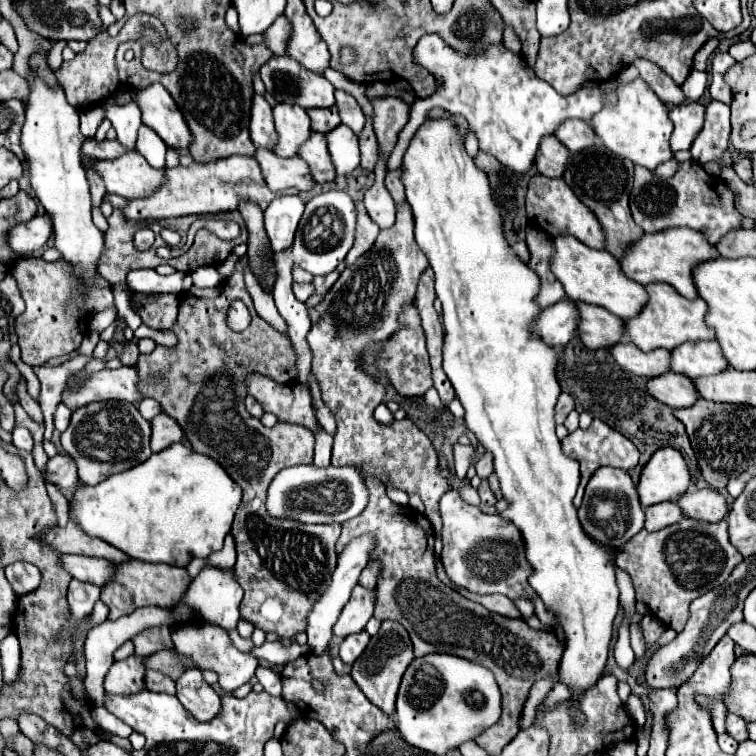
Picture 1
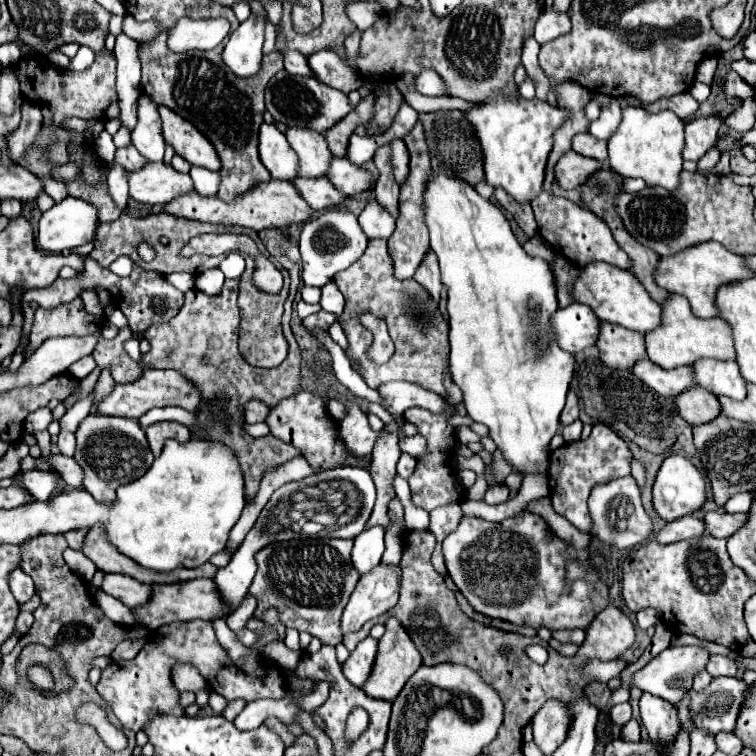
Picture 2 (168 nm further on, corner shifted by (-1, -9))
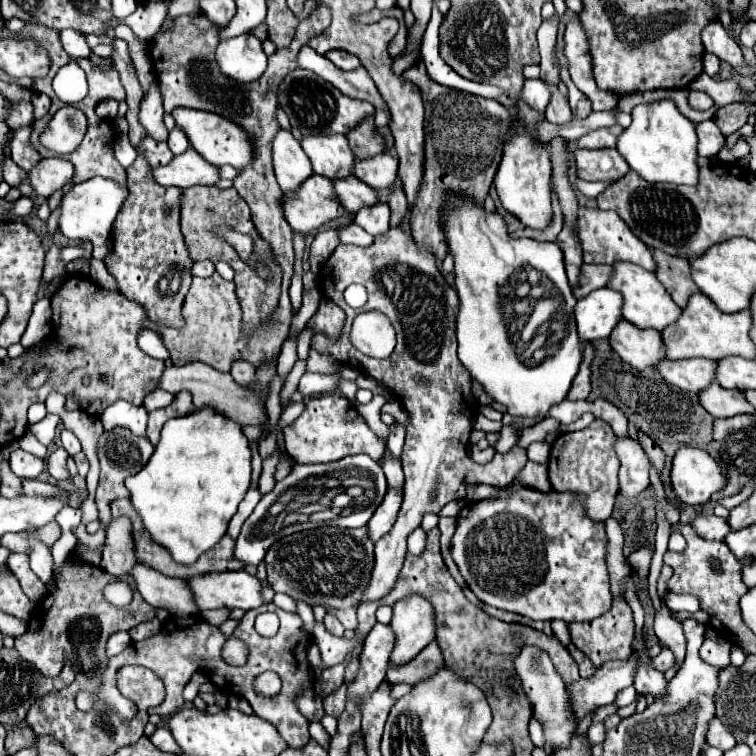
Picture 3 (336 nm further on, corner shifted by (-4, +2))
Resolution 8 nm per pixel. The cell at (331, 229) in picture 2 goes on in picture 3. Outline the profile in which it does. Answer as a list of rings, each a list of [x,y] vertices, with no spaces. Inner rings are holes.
[[[348,221],[342,227],[338,227],[338,237],[340,237],[340,245],[360,245],[360,247],[368,247],[374,241],[374,237],[370,233],[366,233],[354,221]]]

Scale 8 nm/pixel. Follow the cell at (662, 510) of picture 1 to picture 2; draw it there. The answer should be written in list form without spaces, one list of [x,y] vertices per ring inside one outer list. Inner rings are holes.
[[[683,516],[679,520],[667,522],[661,532],[657,532],[657,540],[661,544],[671,544],[679,540],[689,540],[705,534],[705,522],[697,516]]]

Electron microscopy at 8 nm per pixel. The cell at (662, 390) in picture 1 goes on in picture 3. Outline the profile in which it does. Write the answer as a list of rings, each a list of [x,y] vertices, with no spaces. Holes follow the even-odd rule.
[[[716,381],[710,383],[700,395],[700,405],[712,415],[712,417],[732,417],[738,413],[754,413],[752,405],[744,399],[744,395],[736,389],[724,389]]]

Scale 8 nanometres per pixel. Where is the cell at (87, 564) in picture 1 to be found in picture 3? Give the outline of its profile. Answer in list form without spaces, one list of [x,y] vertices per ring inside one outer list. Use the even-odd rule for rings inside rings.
[[[134,565],[130,575],[134,577],[136,589],[146,603],[152,607],[162,607],[176,617],[198,615],[196,605],[192,605],[192,593],[182,579],[170,579],[146,565]]]

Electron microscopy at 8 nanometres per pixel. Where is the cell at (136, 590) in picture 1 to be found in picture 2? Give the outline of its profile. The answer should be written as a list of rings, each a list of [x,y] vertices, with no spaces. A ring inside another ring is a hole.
[[[197,578],[189,582],[177,582],[177,584],[155,584],[153,594],[147,604],[133,610],[137,620],[149,628],[157,630],[163,624],[171,622],[189,622],[189,620],[217,620],[227,618],[231,614],[231,608],[221,600],[221,594],[215,590],[215,582],[209,578]]]

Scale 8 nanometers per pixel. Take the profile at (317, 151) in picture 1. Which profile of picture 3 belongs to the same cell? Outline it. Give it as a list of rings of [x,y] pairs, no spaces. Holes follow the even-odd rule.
[[[380,153],[362,161],[356,159],[352,165],[352,175],[356,175],[372,189],[390,187],[398,179],[398,159],[388,153]]]

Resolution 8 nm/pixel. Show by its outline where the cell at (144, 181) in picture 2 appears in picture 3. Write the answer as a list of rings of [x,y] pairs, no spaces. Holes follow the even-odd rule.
[[[188,147],[186,153],[176,155],[168,165],[152,169],[152,177],[158,185],[186,189],[192,185],[214,185],[218,181],[218,169]]]

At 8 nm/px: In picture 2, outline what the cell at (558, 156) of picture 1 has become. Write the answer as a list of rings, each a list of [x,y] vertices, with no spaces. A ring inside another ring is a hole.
[[[569,150],[557,162],[555,178],[557,178],[561,188],[573,190],[573,188],[579,188],[593,172],[597,172],[597,168],[603,168],[603,162],[587,158],[587,156],[581,156],[581,154]]]

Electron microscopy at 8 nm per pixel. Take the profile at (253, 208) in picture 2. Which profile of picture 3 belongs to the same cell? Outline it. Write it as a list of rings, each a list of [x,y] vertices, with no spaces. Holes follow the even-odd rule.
[[[310,175],[296,191],[286,193],[282,199],[282,211],[290,227],[302,233],[318,229],[336,217],[348,215],[348,211],[344,211],[332,195],[332,181],[320,175]]]

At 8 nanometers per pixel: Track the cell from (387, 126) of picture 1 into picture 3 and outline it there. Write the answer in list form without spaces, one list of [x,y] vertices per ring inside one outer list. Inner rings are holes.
[[[394,185],[392,187],[392,193],[390,193],[390,197],[388,197],[388,205],[390,205],[390,209],[392,209],[392,219],[390,219],[390,225],[392,227],[396,227],[398,223],[400,223],[400,217],[404,217],[404,213],[406,213],[406,195],[404,195],[404,189],[400,187],[400,185]]]

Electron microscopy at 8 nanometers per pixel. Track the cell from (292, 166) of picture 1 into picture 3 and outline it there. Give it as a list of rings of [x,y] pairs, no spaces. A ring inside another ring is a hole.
[[[352,175],[344,177],[344,179],[336,179],[336,181],[332,181],[332,185],[334,185],[336,199],[350,213],[356,213],[362,207],[370,207],[370,205],[378,203],[376,191]]]

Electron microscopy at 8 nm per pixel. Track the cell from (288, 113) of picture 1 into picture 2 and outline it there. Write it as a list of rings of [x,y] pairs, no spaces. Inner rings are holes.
[[[289,128],[287,140],[299,156],[299,176],[301,178],[327,176],[329,158],[333,158],[333,154],[329,152],[329,146],[323,134],[303,130],[303,128]]]

